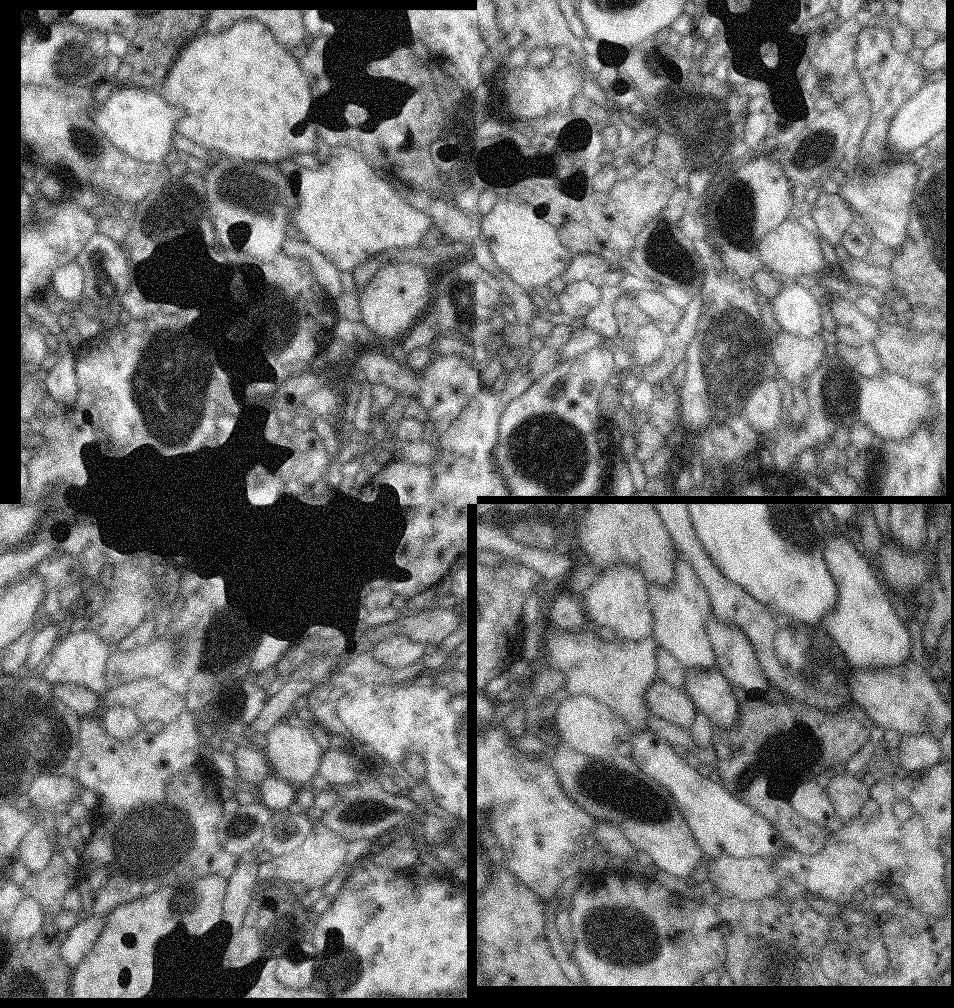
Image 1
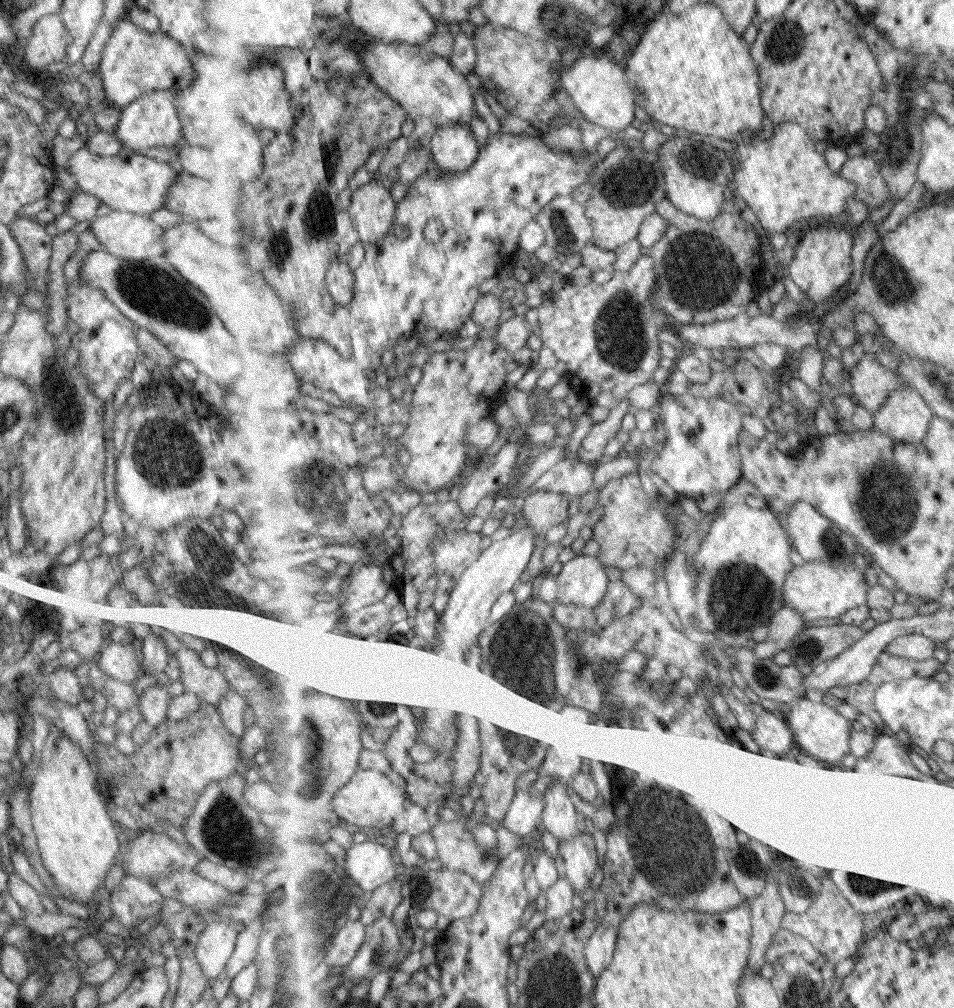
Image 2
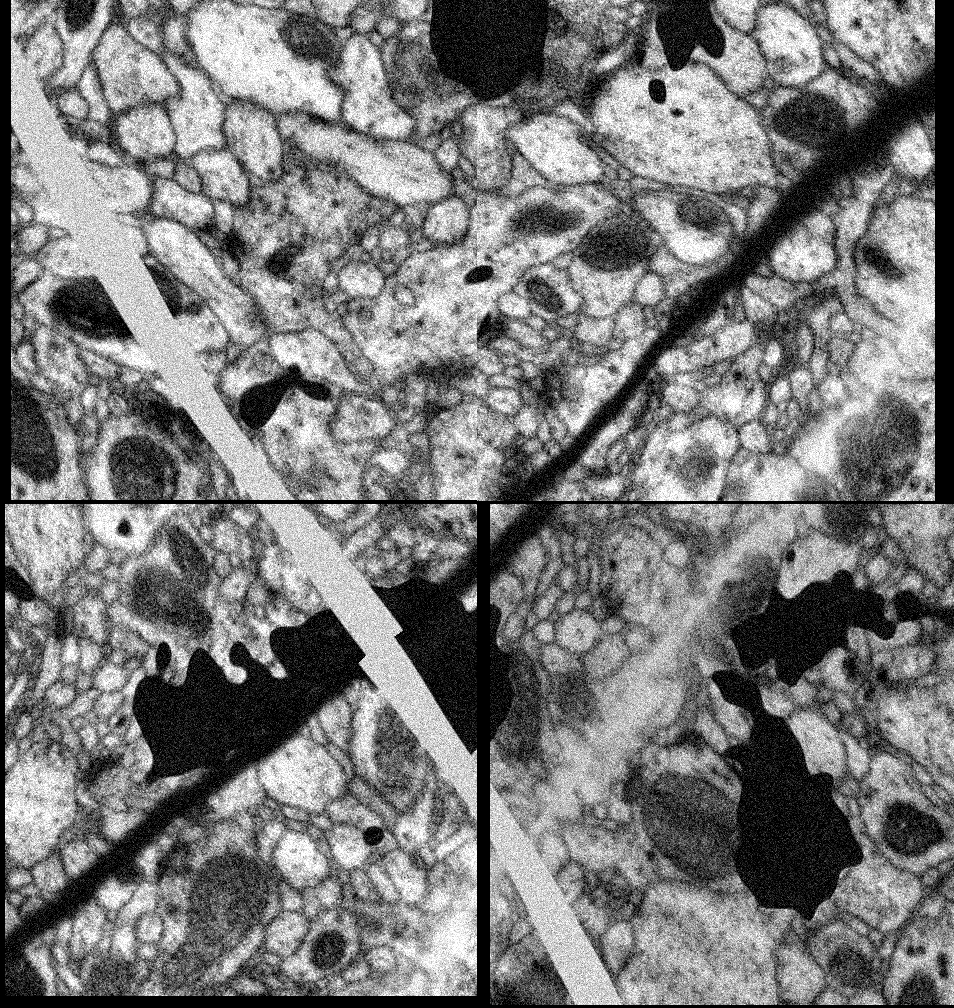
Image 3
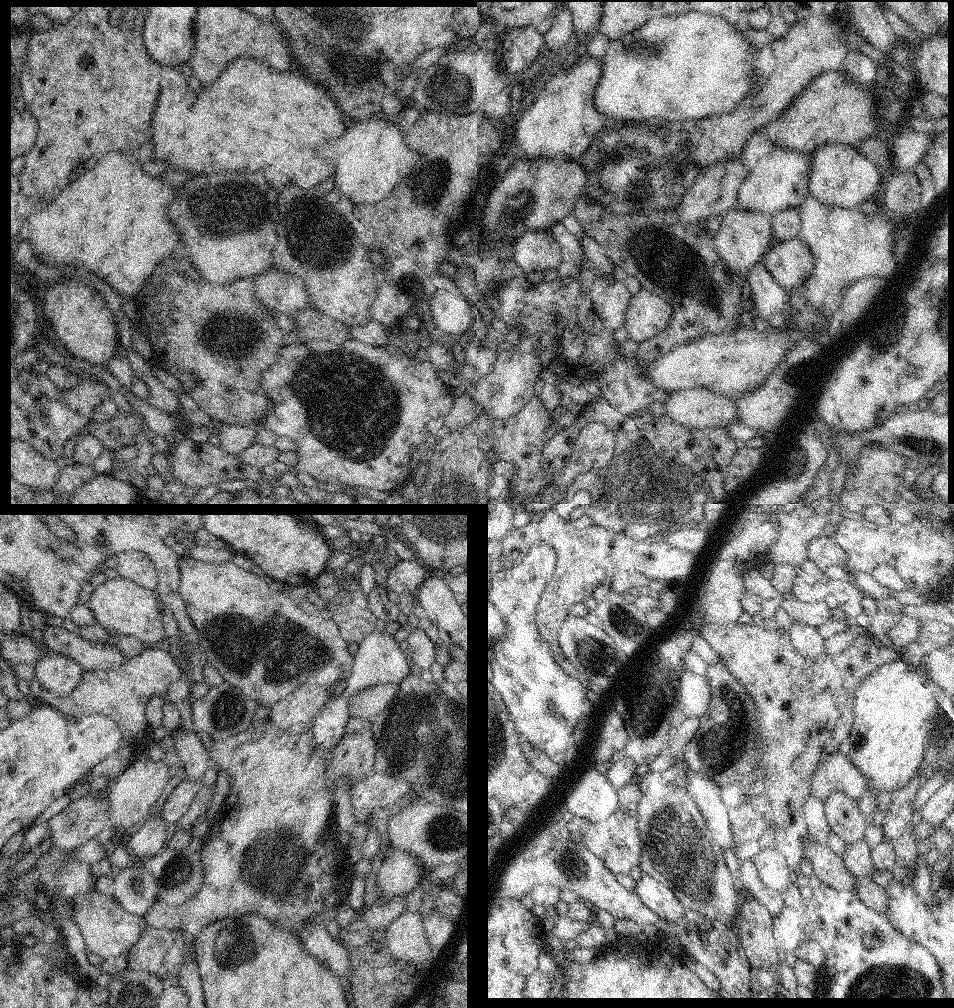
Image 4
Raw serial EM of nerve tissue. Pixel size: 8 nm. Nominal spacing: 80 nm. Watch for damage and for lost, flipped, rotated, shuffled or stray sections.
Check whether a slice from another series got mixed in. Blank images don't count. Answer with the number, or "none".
none

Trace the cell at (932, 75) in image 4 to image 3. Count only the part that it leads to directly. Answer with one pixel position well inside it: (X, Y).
(45, 57)

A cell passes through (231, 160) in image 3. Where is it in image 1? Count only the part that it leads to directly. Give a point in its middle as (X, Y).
(710, 691)

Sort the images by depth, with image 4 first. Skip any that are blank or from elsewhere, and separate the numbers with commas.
4, 1, 2, 3

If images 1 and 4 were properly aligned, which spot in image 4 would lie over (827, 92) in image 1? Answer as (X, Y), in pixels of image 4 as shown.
(577, 600)

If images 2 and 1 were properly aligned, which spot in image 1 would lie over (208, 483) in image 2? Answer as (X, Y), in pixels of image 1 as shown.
(662, 960)

